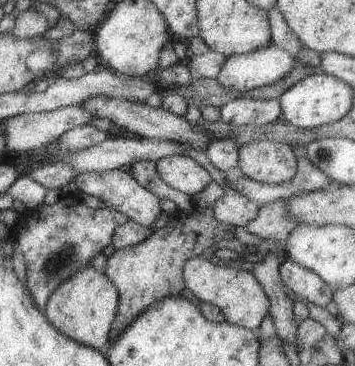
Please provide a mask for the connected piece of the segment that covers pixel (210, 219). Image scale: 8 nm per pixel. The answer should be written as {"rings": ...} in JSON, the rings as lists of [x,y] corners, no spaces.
{"rings":[[[212,207],[203,211],[195,208],[188,215],[179,211],[175,223],[152,230],[147,239],[118,250],[106,257],[104,269],[118,293],[118,306],[111,322],[109,332],[111,343],[147,306],[157,305],[164,297],[174,296],[184,287],[182,269],[184,263],[195,256],[209,259],[211,255],[232,255],[240,252],[240,240],[235,237],[233,225],[225,224],[214,218]]]}

